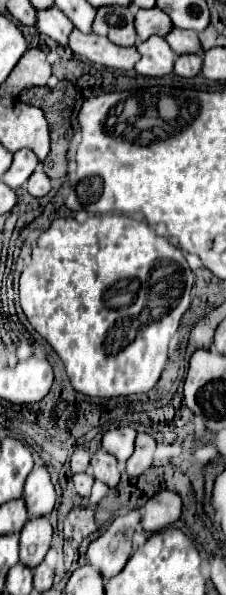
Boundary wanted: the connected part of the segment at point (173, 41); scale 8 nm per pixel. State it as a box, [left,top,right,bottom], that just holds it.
[164,27,200,55]

